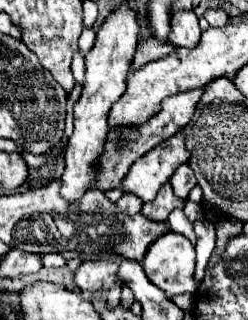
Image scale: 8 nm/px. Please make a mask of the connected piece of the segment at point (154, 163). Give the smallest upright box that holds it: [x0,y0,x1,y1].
[121,132,189,202]

